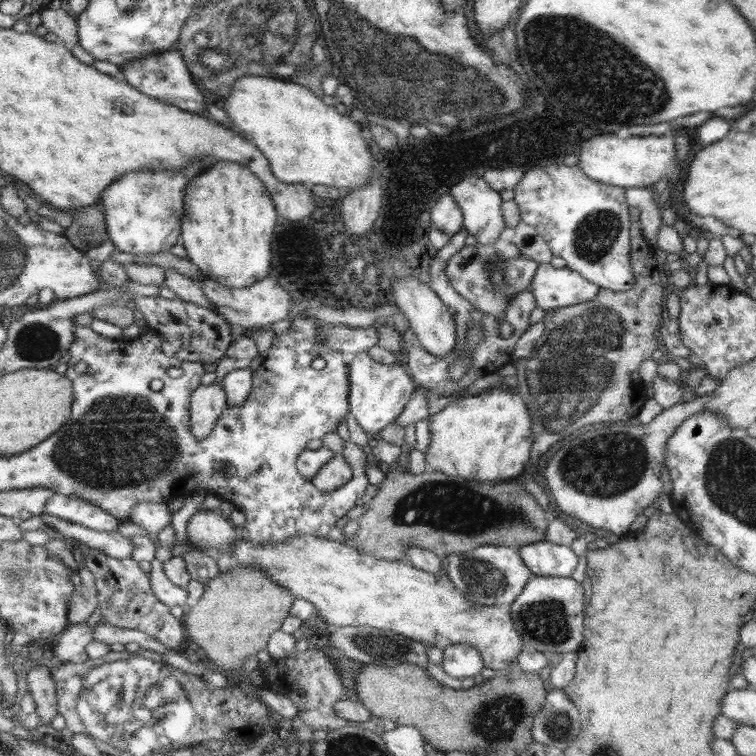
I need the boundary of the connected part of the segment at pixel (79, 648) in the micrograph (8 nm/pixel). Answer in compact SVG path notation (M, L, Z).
M71 623L61 634L59 642L53 648L53 654L61 662L76 660L81 652L86 652L87 646L95 642L94 623Z

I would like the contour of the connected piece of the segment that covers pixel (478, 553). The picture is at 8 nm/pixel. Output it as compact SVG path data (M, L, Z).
M486 545L471 553L454 553L445 558L445 568L453 583L466 595L487 606L510 605L530 580L531 570L519 557L518 548Z

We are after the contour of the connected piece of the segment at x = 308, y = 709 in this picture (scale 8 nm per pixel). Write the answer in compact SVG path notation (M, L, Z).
M307 649L303 651L303 653L295 651L287 658L270 658L269 663L267 663L262 670L262 676L264 678L263 684L265 684L268 689L278 694L284 694L293 701L299 710L299 718L302 722L308 724L311 731L324 730L329 733L342 726L349 725L347 719L341 718L337 712L335 712L335 704L337 704L339 700L345 700L351 696L349 688L341 682L341 668L337 668L337 666L339 666L338 661L331 658L327 652L318 651L317 649Z

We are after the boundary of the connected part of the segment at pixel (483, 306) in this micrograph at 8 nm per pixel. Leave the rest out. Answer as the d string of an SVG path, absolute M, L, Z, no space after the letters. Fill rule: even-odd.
M499 238L493 244L474 242L461 248L461 252L457 252L449 260L446 272L455 290L467 298L476 310L498 320L504 320L505 308L509 301L518 293L530 290L537 266L537 262L523 256L511 241Z

